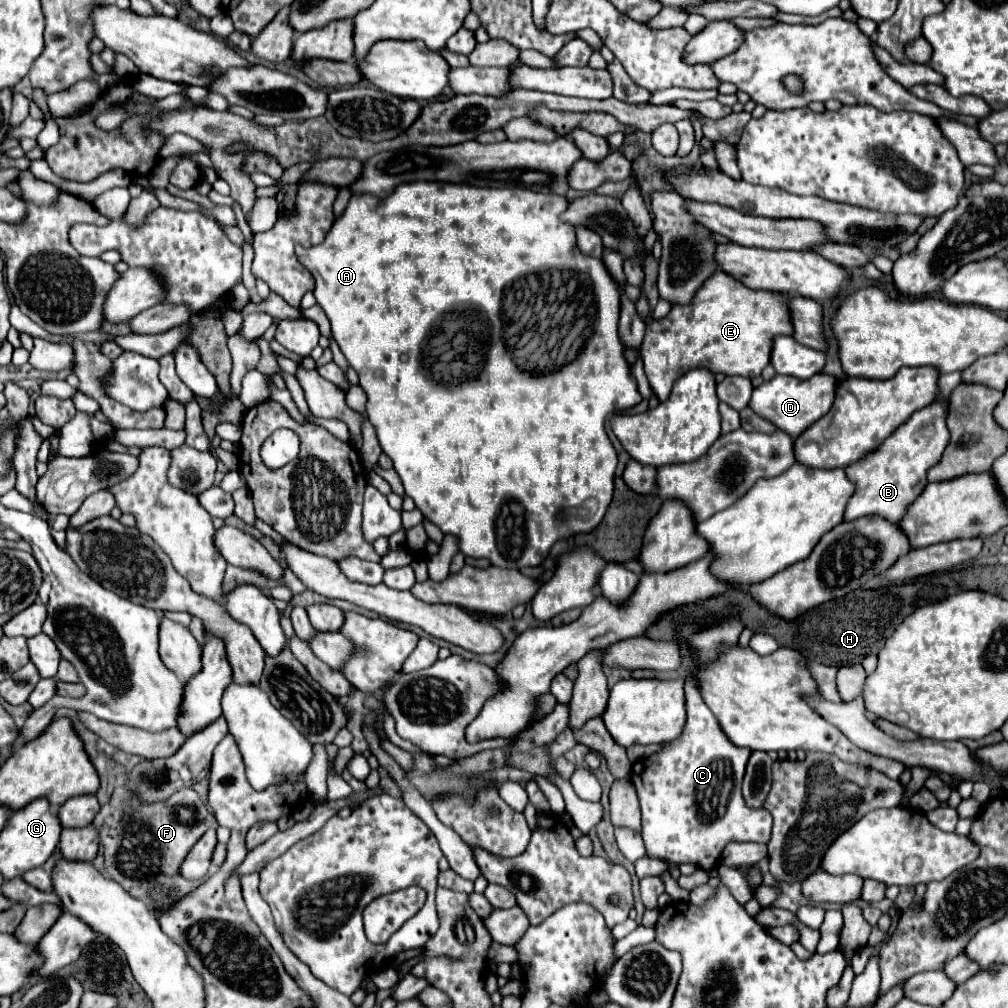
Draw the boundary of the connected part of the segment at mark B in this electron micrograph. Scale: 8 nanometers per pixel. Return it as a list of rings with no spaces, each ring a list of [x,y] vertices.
[[[938,399],[928,407],[920,409],[914,417],[910,417],[904,425],[900,425],[874,453],[868,453],[856,465],[848,465],[846,475],[856,485],[856,493],[846,507],[844,519],[858,519],[870,513],[880,513],[888,517],[888,521],[900,521],[908,507],[916,501],[916,497],[926,487],[926,473],[934,467],[944,449],[950,443],[950,431],[946,427],[948,399]]]

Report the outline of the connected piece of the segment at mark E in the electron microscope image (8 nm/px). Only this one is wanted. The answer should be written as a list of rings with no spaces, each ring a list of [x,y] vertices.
[[[716,271],[696,291],[692,303],[672,303],[670,313],[646,325],[640,349],[644,371],[658,401],[666,401],[672,385],[682,373],[704,367],[708,371],[740,377],[756,377],[770,363],[770,345],[776,335],[790,335],[788,299],[780,293],[754,291],[740,281]]]

